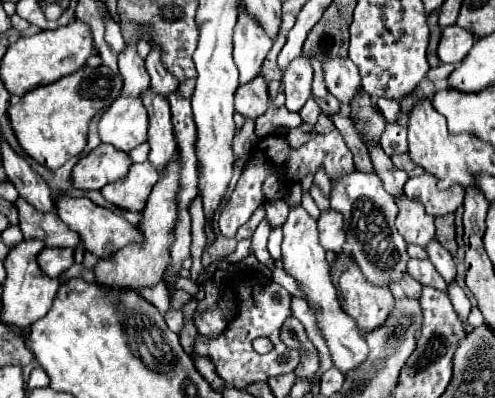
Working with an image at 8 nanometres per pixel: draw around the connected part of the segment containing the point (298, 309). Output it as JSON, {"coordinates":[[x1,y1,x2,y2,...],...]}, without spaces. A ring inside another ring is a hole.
{"coordinates":[[291,297,291,311,293,311,293,315,303,323,303,327,305,327,309,339,313,341,313,345,315,345,317,351,319,351,319,357,321,357,321,369,319,369,319,373,315,375,315,381,319,381,321,373,327,371,327,369,333,365,333,363,329,361,329,349,325,347,325,341,323,341,321,333,317,333,317,325,315,325,315,321,313,321,313,315,309,313,307,303,305,303,303,299,299,299,299,297]]}

